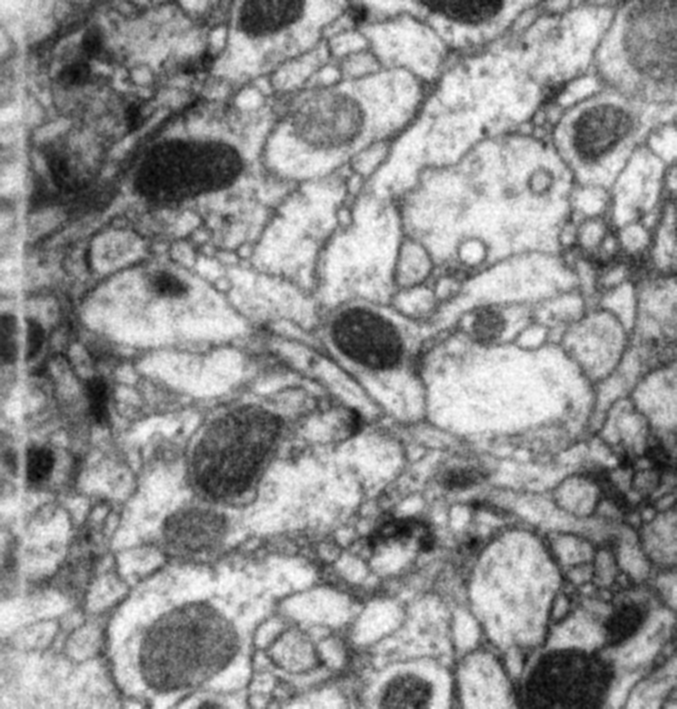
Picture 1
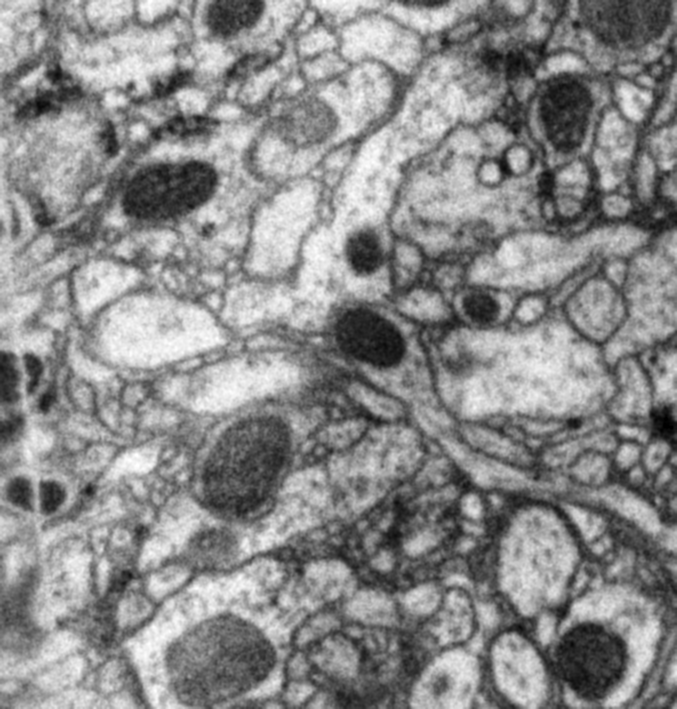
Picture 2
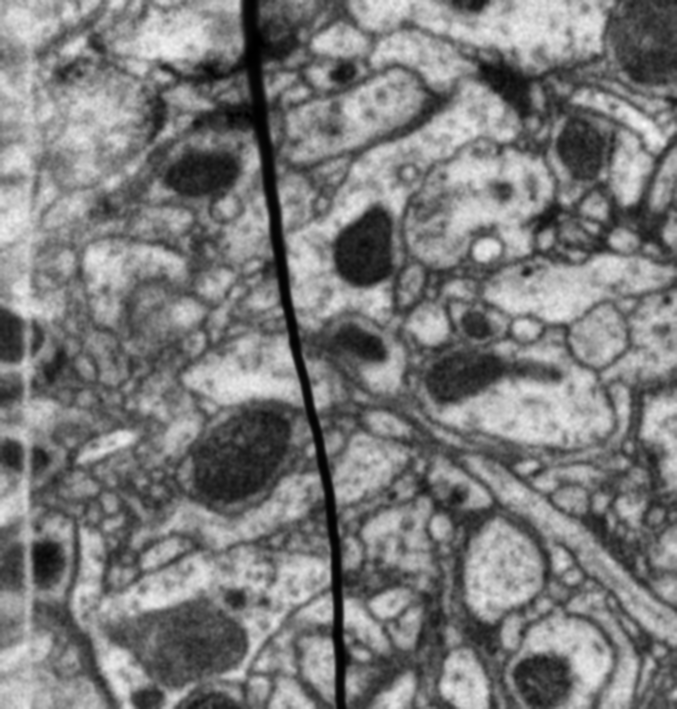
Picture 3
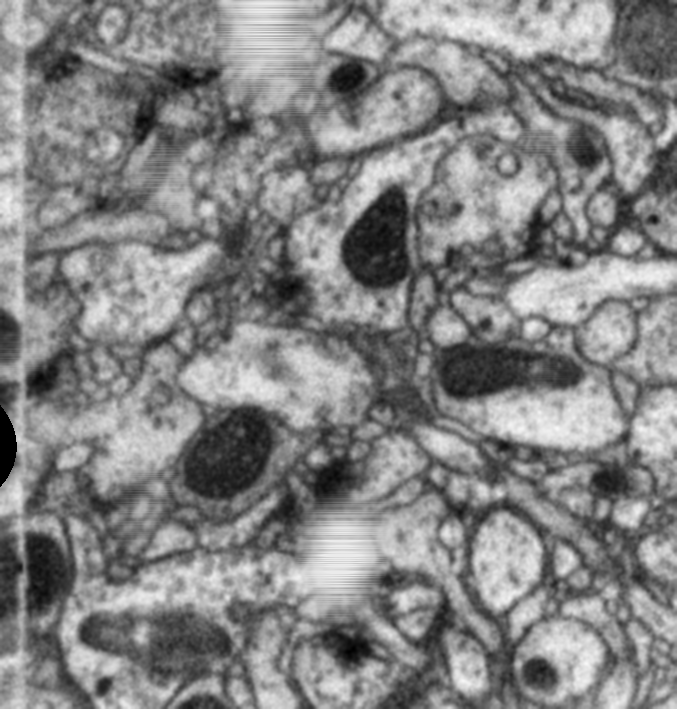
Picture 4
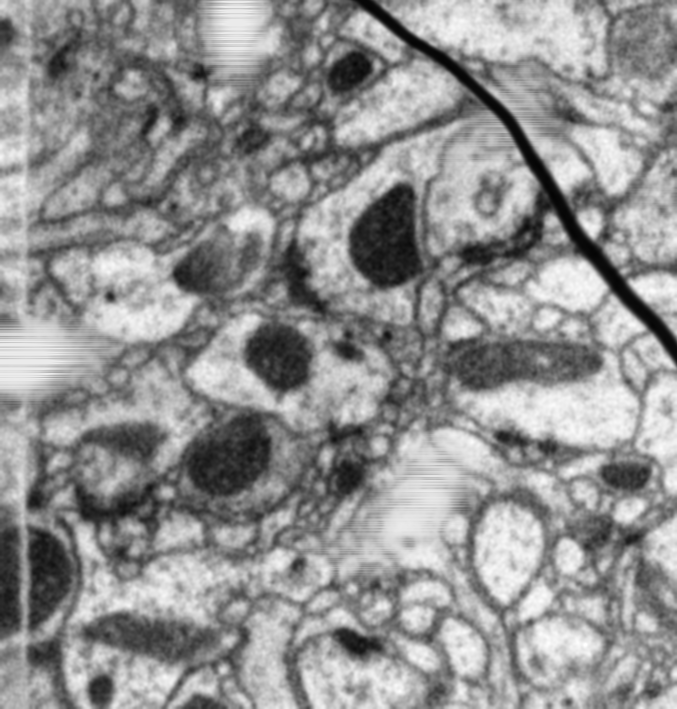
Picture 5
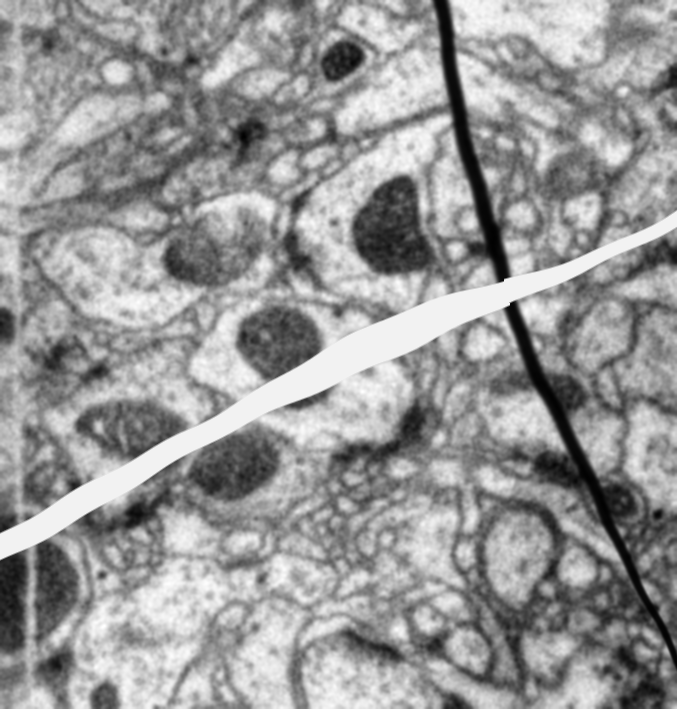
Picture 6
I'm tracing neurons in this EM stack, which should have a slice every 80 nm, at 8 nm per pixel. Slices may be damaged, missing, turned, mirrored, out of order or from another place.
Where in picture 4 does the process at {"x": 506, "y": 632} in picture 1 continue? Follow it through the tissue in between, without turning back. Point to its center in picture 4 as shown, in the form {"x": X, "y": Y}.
{"x": 508, "y": 555}

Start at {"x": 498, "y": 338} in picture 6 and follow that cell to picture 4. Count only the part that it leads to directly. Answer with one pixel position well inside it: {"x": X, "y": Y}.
{"x": 446, "y": 329}

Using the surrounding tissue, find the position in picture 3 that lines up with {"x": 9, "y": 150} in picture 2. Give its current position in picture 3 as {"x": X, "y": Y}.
{"x": 42, "y": 113}

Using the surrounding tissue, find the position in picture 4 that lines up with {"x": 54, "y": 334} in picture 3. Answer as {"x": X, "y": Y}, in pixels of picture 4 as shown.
{"x": 48, "y": 335}

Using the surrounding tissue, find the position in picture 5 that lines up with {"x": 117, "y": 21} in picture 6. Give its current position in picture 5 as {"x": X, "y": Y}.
{"x": 128, "y": 32}

